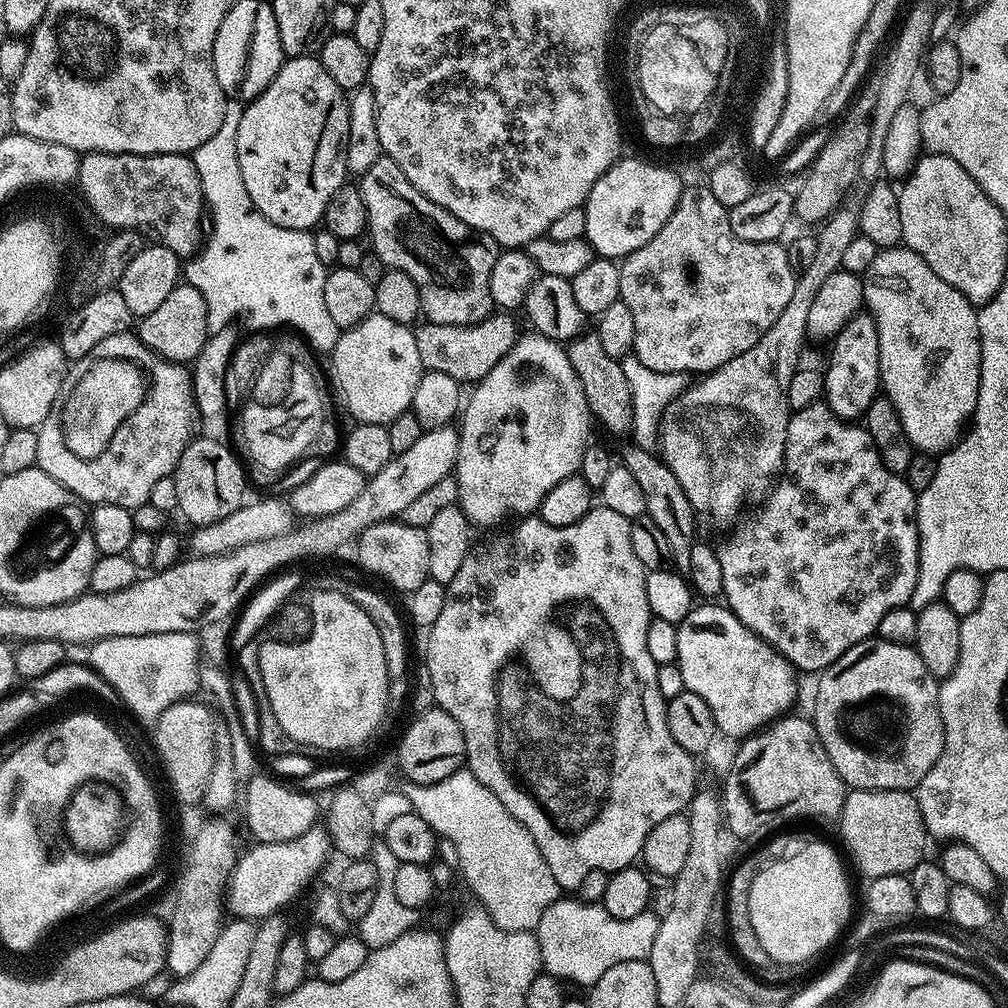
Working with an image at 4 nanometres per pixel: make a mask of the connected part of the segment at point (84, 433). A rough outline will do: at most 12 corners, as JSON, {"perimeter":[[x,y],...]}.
{"perimeter":[[102,359],[65,397],[62,428],[95,459],[144,398],[143,371]]}

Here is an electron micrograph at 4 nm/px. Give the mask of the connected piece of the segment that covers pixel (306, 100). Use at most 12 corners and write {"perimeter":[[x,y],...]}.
{"perimeter":[[285,59],[245,107],[238,170],[279,228],[349,175],[346,93]]}

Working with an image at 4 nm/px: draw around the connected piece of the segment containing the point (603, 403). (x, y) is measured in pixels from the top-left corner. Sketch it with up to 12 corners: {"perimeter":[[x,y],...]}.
{"perimeter":[[592,330],[567,345],[589,413],[627,433],[632,395],[623,363]]}

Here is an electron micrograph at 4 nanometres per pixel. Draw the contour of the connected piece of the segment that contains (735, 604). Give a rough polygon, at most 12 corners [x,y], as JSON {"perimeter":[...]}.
{"perimeter":[[827,403],[720,552],[722,596],[801,673],[911,601],[917,493]]}

